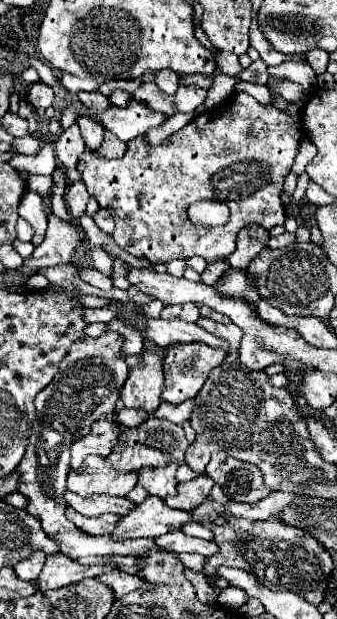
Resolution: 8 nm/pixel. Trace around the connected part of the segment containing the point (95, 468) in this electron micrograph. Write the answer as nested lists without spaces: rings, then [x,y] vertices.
[[[87,457],[87,469],[81,473],[69,473],[67,489],[79,493],[81,497],[93,493],[107,493],[123,497],[133,489],[137,471],[117,471],[107,461],[107,457]]]

